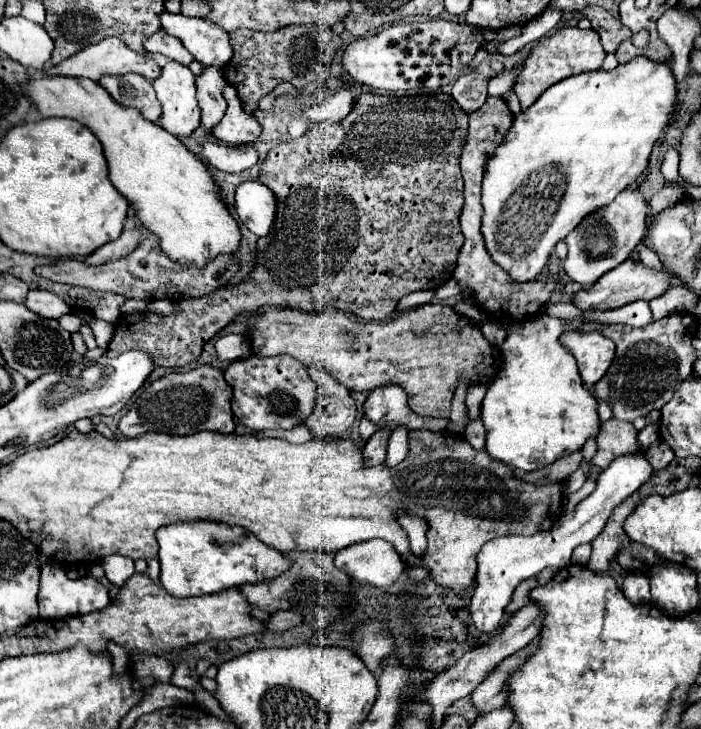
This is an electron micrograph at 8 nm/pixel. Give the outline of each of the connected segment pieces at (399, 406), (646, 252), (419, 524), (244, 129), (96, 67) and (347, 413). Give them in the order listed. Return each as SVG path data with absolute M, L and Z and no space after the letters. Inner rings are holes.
M388 384L386 388L374 388L374 392L368 394L368 400L364 404L364 414L370 418L376 426L406 426L410 430L446 430L444 418L422 418L414 414L406 404L406 392L398 388L396 384Z
M646 236L638 243L635 251L639 254L640 261L649 268L661 270L663 265L657 254L645 245Z
M400 512L398 514L398 520L400 520L402 528L408 532L410 550L416 556L422 556L424 550L426 550L426 524L424 524L424 520L418 518L418 516L406 514L406 512Z
M226 86L224 98L228 102L228 110L224 118L212 128L212 136L226 142L226 144L250 144L256 142L262 128L254 114L242 108L242 100L238 98L236 88Z
M104 38L102 42L88 46L84 50L80 50L78 54L70 56L68 60L64 60L58 66L52 66L48 70L48 74L62 74L62 76L86 76L92 80L100 80L100 76L104 74L128 74L128 72L136 72L146 76L148 80L156 80L162 72L162 68L156 64L156 60L150 54L140 54L134 52L132 48L126 48L126 44L122 44L122 40L118 38Z
M312 366L310 376L318 384L320 398L312 416L306 420L306 426L320 440L342 434L352 426L352 418L356 416L356 402L352 398L352 392L348 388L342 388L342 384L334 382L334 378L322 368Z

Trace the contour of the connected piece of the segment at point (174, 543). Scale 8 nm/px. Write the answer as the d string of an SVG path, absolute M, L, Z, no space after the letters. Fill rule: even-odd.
M174 522L162 526L156 532L156 540L160 544L160 582L172 596L178 598L214 594L242 584L256 584L266 578L276 578L290 568L290 562L282 556L282 552L262 544L246 528L228 526L222 522Z

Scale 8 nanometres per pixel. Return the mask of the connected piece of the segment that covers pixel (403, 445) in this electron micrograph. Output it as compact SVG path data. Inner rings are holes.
M396 428L388 442L386 464L396 466L402 458L406 458L406 454L408 454L408 432L406 432L406 428Z

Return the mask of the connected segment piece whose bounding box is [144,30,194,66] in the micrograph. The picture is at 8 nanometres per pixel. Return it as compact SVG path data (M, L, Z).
M158 30L154 36L148 36L148 40L144 42L144 50L166 54L184 66L188 66L194 60L194 56L184 48L180 40L174 40L174 36L166 36L166 32L162 30Z

